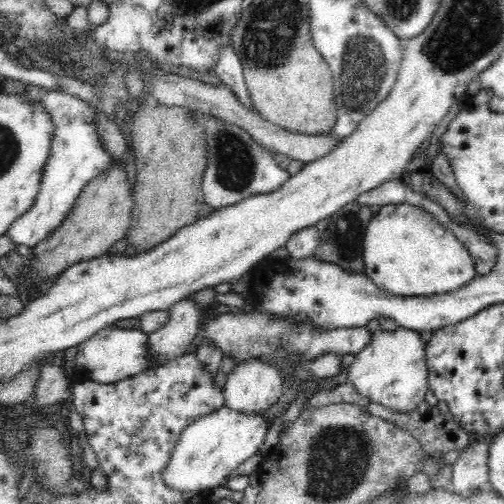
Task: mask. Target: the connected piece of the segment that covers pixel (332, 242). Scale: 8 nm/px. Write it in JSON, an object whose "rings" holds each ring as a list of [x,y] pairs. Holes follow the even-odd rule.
{"rings":[[[357,201],[349,202],[342,207],[342,210],[336,212],[334,216],[328,218],[326,228],[321,230],[321,241],[316,247],[314,258],[316,260],[326,260],[328,263],[340,264],[344,271],[350,273],[364,273],[365,262],[363,261],[363,238],[373,215],[370,207],[359,204]],[[338,220],[338,226],[336,226]]]}

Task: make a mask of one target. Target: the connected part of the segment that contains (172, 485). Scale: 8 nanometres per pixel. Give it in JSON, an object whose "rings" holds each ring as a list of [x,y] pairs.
{"rings":[[[223,405],[191,422],[180,434],[160,479],[168,489],[182,493],[200,493],[225,486],[226,481],[234,476],[232,471],[259,450],[268,430],[262,415],[242,414]]]}

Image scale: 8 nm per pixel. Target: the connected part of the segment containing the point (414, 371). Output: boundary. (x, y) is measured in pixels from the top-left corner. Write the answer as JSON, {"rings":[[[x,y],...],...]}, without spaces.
{"rings":[[[396,327],[392,332],[376,331],[370,342],[362,348],[347,367],[346,382],[368,400],[380,404],[394,413],[411,413],[425,402],[428,390],[428,367],[424,358],[425,343],[416,331]]]}

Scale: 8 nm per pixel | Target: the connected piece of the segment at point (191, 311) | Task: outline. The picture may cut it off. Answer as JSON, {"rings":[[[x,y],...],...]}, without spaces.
{"rings":[[[192,298],[184,299],[169,308],[167,323],[146,336],[146,351],[150,367],[163,365],[186,354],[200,326],[200,308]]]}

